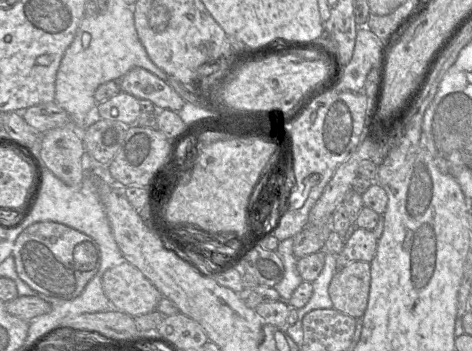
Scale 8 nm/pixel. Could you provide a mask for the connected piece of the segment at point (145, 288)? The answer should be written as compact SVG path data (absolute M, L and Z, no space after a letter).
M126 261L104 273L102 288L112 308L132 317L152 312L163 297L139 269Z

